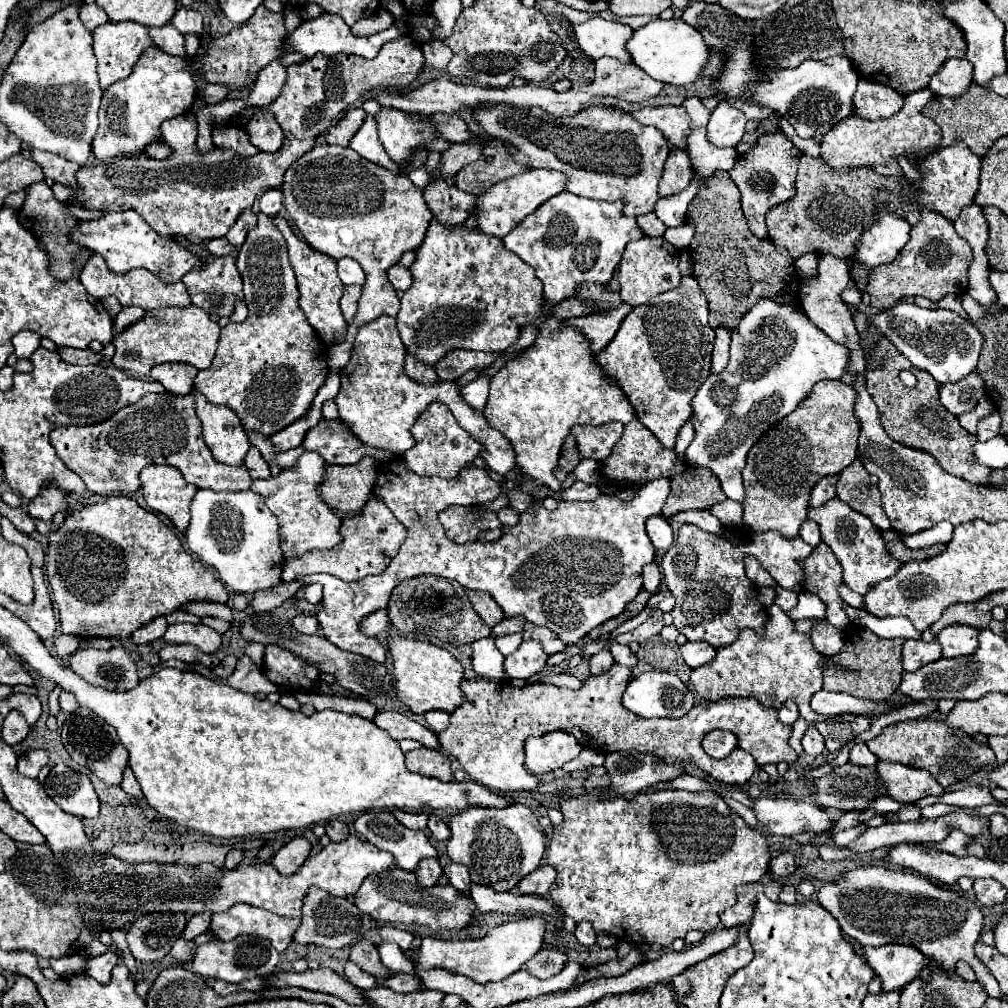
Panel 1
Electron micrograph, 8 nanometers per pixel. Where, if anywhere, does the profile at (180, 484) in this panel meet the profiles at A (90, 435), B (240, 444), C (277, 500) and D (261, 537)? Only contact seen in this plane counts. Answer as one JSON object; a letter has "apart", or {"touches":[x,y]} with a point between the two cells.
{"A":{"touches":[165,464]},"B":"apart","C":"apart","D":{"touches":[189,510]}}

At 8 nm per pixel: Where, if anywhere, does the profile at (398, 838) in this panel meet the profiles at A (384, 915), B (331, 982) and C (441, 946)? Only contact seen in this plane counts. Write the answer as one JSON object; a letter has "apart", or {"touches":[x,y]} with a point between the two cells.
{"A":{"touches":[402,868]},"B":"apart","C":"apart"}

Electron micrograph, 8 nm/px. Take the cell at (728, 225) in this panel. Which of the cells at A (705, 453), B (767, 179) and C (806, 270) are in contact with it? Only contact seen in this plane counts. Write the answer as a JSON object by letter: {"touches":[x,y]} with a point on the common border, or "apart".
{"A":{"touches":[757,301]},"B":{"touches":[742,209]},"C":{"touches":[796,270]}}

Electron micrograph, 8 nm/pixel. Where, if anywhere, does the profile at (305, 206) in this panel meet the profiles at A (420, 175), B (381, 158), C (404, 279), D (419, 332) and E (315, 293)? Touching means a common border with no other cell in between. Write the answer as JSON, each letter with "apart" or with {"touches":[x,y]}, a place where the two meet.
{"A":{"touches":[412,182]},"B":{"touches":[374,162]},"C":{"touches":[387,277]},"D":{"touches":[424,235]},"E":{"touches":[319,251]}}

